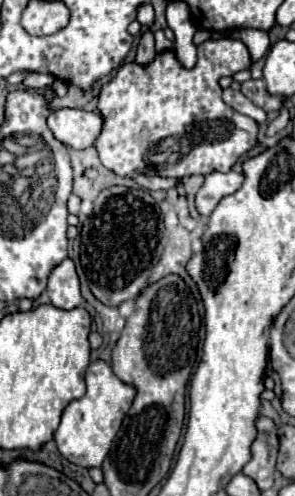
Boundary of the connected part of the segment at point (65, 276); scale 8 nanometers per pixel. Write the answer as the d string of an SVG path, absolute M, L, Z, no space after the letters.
M69 258L53 270L47 284L47 294L51 298L51 304L61 310L73 310L83 304L83 296L79 292L79 278Z

